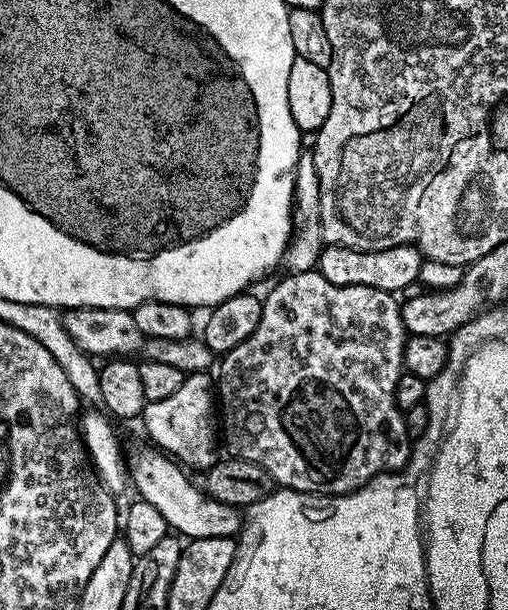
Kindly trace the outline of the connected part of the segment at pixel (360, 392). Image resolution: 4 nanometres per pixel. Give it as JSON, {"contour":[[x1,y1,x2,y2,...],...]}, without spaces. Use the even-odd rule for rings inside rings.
{"contour":[[318,270,296,271,284,274,284,279,263,299,261,321,257,329,237,349,222,356,217,375,217,407,221,412,221,443,227,446,226,454,236,459,253,461,274,477,279,487,294,491,312,491,315,495,347,495,363,487,370,479,385,471,402,471,411,456,412,432,407,432,405,412,395,400,397,381,404,373,403,354,407,344,407,330,399,312,401,303,392,292,373,289,369,285,333,285,325,281]]}

